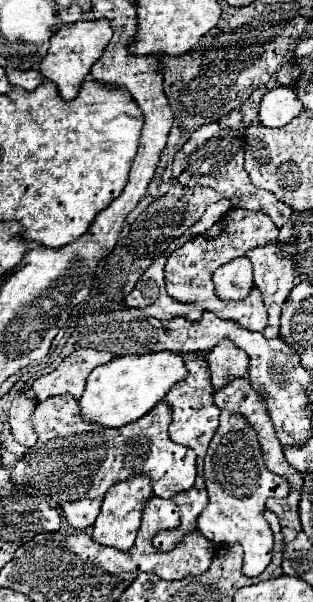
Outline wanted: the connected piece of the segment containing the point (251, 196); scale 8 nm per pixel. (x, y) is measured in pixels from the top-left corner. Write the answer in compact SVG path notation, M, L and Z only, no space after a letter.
M240 109L230 111L220 121L202 125L200 129L196 129L192 133L192 137L176 153L174 163L172 163L174 177L182 185L188 185L188 187L196 187L196 185L212 187L220 197L232 199L230 201L232 207L264 211L278 227L282 227L290 219L292 209L288 209L288 205L276 201L276 197L272 197L272 193L258 189L250 183L250 177L244 171L244 131L246 131L246 125L242 121Z

